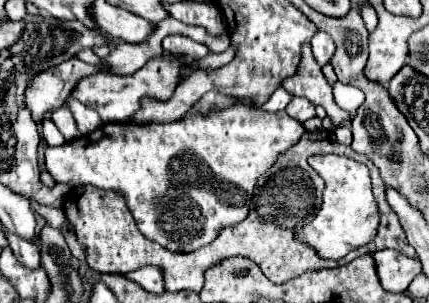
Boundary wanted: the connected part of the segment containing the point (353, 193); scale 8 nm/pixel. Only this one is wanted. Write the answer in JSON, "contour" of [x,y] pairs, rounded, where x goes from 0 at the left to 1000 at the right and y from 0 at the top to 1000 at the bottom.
{"contour":[[[783,508],[727,515],[720,521],[720,541],[755,591],[760,620],[739,713],[711,752],[692,759],[692,779],[706,799],[725,805],[725,818],[734,818],[748,851],[786,858],[874,785],[883,700],[879,667],[865,640],[860,561],[851,541]]]}

